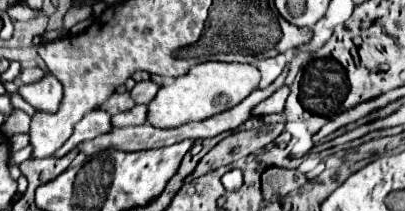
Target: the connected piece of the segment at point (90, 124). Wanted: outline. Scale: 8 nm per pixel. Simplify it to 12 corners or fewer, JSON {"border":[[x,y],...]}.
{"border":[[103,109],[87,113],[73,135],[55,151],[65,155],[81,141],[111,131],[111,115]]}

